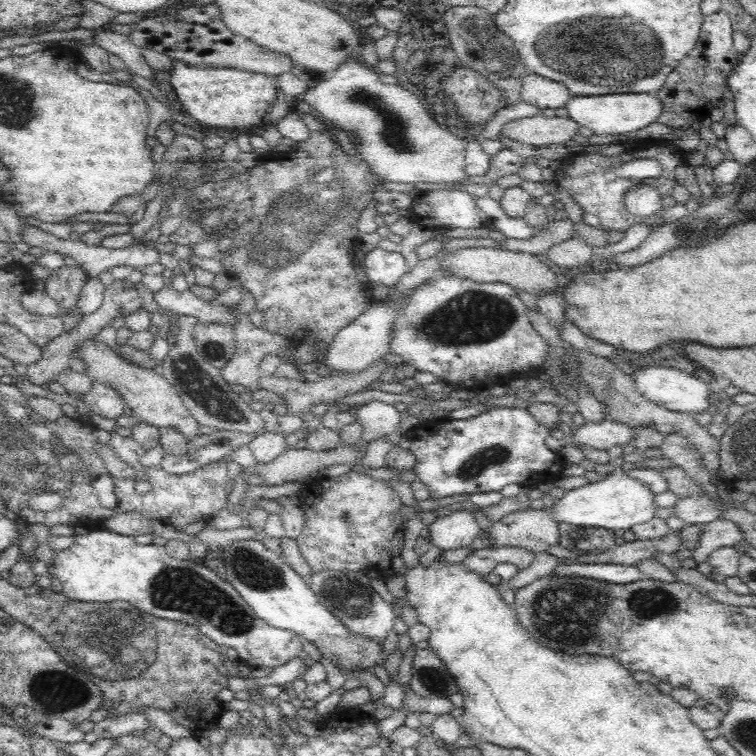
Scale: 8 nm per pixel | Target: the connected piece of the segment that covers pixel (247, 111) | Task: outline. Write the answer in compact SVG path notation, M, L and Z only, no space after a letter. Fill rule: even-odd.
M172 60L170 85L184 112L202 125L252 131L252 128L257 129L262 124L269 107L276 100L277 88L268 75L238 68L216 68L210 65L196 67Z

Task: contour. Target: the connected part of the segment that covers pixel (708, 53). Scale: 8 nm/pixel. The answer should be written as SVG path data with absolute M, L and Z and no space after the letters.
M720 9L716 12L703 15L700 35L696 44L684 59L674 68L666 78L663 88L654 92L655 98L662 104L661 114L657 122L686 128L694 121L702 122L709 119L709 113L721 106L721 97L725 91L727 77L741 60L733 44L733 26L727 12Z

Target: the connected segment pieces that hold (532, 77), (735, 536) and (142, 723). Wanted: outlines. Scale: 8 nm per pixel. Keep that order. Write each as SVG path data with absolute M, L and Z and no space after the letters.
M531 72L524 78L521 92L525 103L537 106L541 110L566 107L572 98L570 89L563 83Z
M720 518L704 525L704 530L702 530L702 536L700 536L700 541L693 550L693 559L697 563L697 568L700 567L702 563L707 561L709 555L723 547L733 547L745 541L744 533L742 529L738 527L738 523L734 523L726 518Z
M140 712L108 716L94 725L93 731L97 738L118 738L128 735L134 730L142 733L148 728L149 721Z

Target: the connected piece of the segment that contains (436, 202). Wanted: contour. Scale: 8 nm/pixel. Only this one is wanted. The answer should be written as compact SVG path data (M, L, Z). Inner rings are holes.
M432 190L421 192L413 200L408 216L422 222L432 218L436 230L440 228L478 228L488 217L474 196L463 190Z

